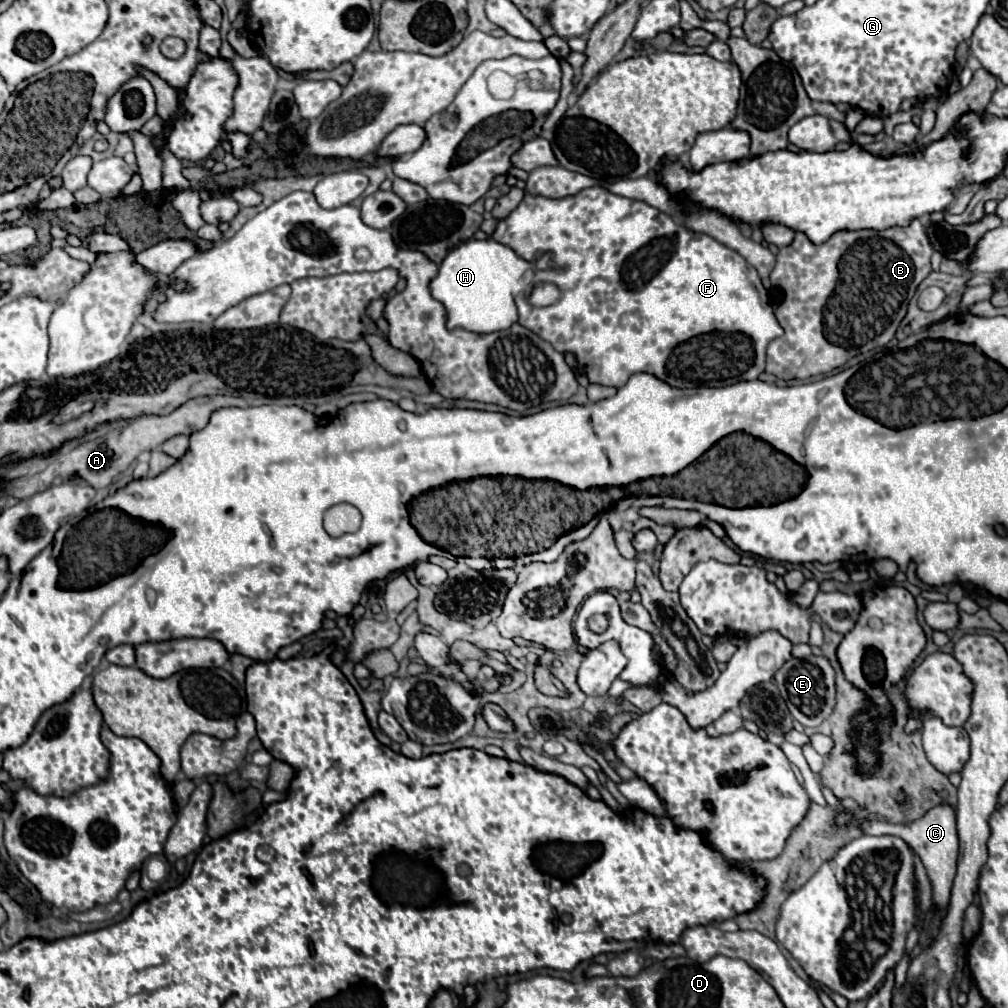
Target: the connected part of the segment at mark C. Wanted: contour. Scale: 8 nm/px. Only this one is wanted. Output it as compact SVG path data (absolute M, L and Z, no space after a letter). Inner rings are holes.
M936 805L930 811L926 811L916 823L912 825L892 825L892 823L864 823L862 829L870 835L898 835L902 837L916 853L920 855L928 877L932 881L932 901L940 905L940 909L946 909L946 897L950 897L950 885L954 881L956 873L956 861L958 861L958 831L956 831L956 809L952 805Z

